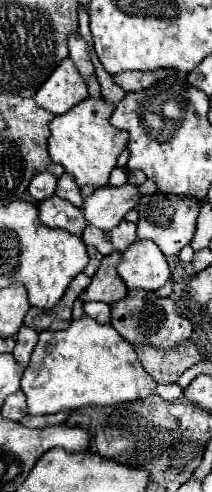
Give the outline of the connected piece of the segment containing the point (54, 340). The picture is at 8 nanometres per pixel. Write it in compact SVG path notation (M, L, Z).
M89 315L75 319L65 331L41 331L21 379L29 415L51 415L85 405L137 401L149 397L155 387L157 383L143 369L133 345L129 345L129 341L125 341L111 323L101 325Z

